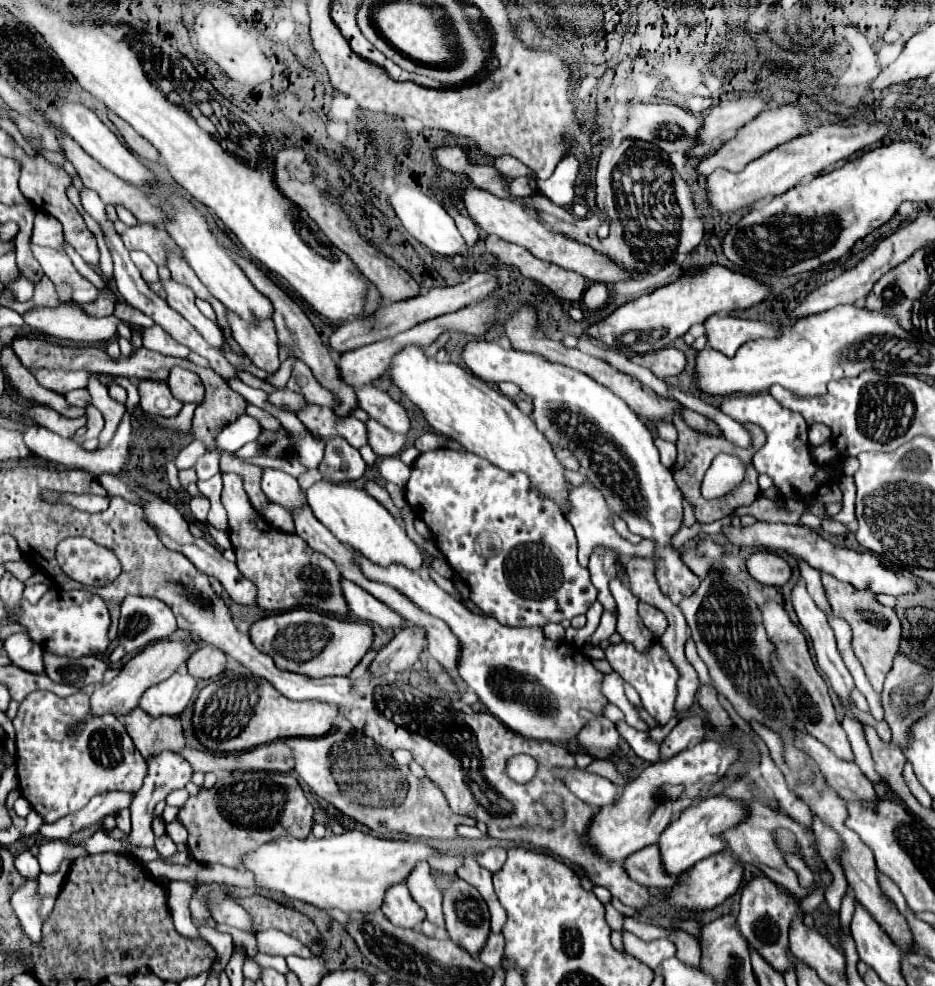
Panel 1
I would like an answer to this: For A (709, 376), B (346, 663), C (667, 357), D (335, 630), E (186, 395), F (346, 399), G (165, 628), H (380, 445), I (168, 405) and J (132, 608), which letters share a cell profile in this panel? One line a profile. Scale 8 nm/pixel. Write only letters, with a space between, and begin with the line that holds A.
A
B D
C
E
F
G J
H
I

